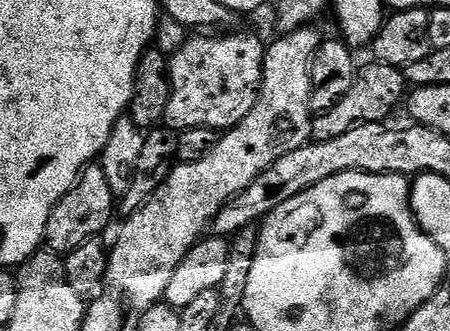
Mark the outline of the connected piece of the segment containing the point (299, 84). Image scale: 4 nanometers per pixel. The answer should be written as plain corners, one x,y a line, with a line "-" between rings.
311,25
293,31
287,35
279,34
274,44
266,47
264,57
264,73
262,74
262,91
258,94
256,105
252,105
252,113
244,117
235,127
231,127
219,138
216,149
208,153
208,157
200,157
200,161
191,163
178,163
173,173
156,189
151,199
136,213
132,213
125,220
126,224
118,231
118,240
110,247
110,264
106,270
106,283
127,304
135,307
135,312
141,313
153,307
155,303
163,302
168,281
172,281
172,273
176,273
176,265
184,261
184,257
194,248
195,243
207,234
208,228
213,224
215,217
220,213
223,205
235,199
260,173
264,173
284,153
292,153
292,149
300,149
311,142
310,124
312,110
310,98
312,97
313,65
317,51
321,47
324,35
318,32
317,26

